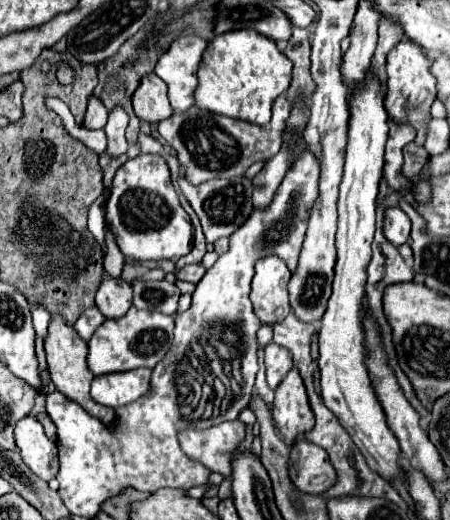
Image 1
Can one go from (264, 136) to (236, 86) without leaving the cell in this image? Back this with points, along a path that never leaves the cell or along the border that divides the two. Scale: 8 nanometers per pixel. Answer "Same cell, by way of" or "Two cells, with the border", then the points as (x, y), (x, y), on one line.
Two cells, with the border (194, 106), (211, 113), (226, 115), (233, 119), (242, 119), (255, 125), (265, 126), (271, 120), (272, 106), (275, 99), (284, 94)

